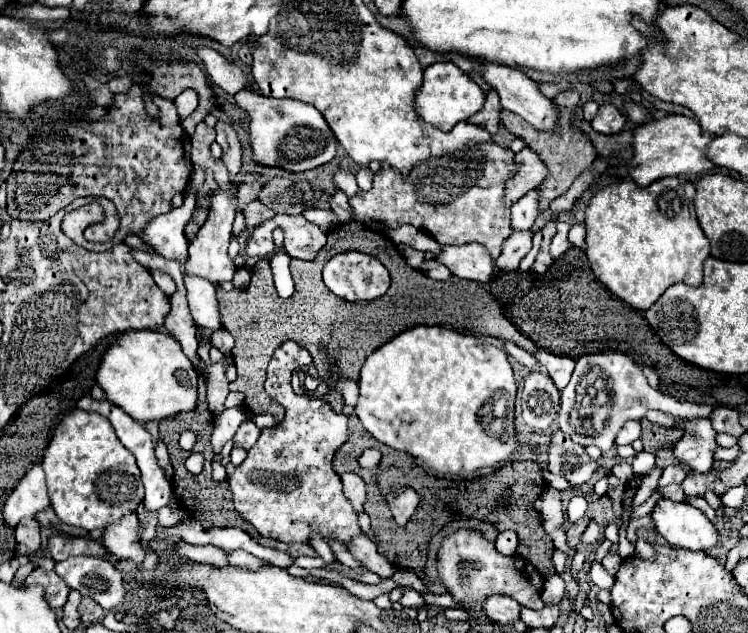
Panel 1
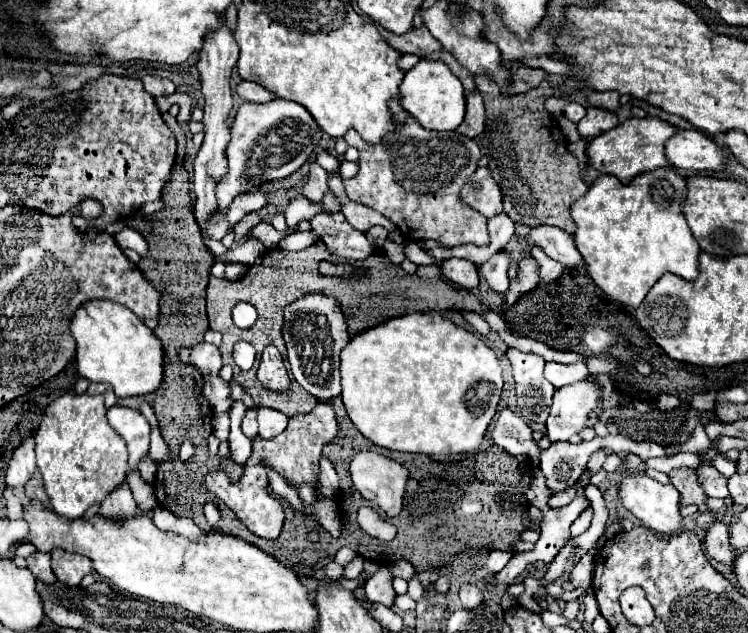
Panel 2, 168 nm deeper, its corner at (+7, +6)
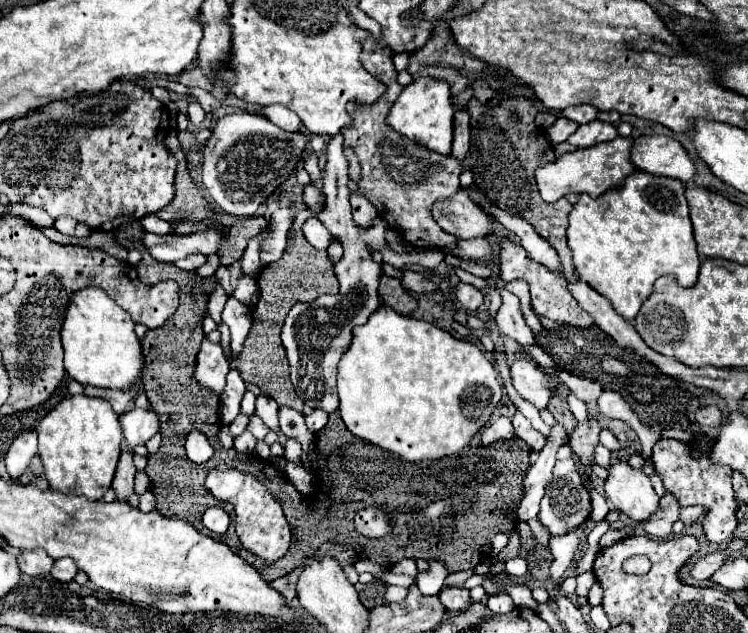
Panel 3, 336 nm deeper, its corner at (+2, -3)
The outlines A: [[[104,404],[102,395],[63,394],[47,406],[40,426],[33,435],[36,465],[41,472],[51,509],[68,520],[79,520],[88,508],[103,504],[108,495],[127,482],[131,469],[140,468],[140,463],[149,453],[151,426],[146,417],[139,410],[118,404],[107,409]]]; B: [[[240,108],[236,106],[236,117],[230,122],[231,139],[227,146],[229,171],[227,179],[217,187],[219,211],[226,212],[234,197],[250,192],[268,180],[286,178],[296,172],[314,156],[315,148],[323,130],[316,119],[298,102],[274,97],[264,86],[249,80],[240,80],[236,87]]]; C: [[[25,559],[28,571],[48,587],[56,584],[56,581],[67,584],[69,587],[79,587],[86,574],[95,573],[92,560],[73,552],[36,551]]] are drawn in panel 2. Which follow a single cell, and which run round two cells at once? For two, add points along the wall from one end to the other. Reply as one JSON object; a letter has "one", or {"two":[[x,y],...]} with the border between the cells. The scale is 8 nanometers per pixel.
{"A":{"two":[[107,409],[107,422],[125,442],[127,463],[130,469]]},"B":{"two":[[275,97],[267,101],[243,100],[240,102]]},"C":{"two":[[49,553],[51,571],[57,580]]}}

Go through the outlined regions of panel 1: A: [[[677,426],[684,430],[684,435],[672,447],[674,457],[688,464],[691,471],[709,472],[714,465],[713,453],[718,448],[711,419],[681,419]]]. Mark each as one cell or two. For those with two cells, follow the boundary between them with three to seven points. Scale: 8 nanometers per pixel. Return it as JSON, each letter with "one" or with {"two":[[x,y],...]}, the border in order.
{"A":"one"}

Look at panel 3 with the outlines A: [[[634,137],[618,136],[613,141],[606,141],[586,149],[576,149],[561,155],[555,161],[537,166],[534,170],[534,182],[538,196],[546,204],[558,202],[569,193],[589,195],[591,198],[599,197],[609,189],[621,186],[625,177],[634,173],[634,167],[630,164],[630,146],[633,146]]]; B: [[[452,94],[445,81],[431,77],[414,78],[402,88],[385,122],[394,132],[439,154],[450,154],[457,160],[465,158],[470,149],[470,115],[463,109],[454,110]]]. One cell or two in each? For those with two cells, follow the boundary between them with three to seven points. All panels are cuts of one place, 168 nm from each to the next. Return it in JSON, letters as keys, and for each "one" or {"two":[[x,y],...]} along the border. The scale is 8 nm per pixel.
{"A":"one","B":{"two":[[454,110],[452,115],[450,153]]}}

